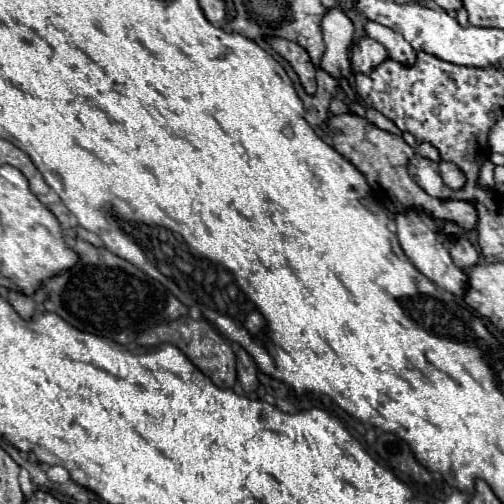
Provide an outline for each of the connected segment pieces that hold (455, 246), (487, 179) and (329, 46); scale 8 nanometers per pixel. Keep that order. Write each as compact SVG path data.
M457 238L451 244L449 252L451 252L453 262L459 268L469 268L469 266L475 266L479 262L479 252L477 252L477 248L467 238Z
M487 160L483 166L481 166L481 172L479 172L479 184L485 186L485 188L493 188L495 182L493 182L493 170L495 170L495 164L491 160Z
M333 8L323 20L325 54L321 58L321 68L333 78L347 78L351 74L349 44L353 40L351 20L337 8Z

